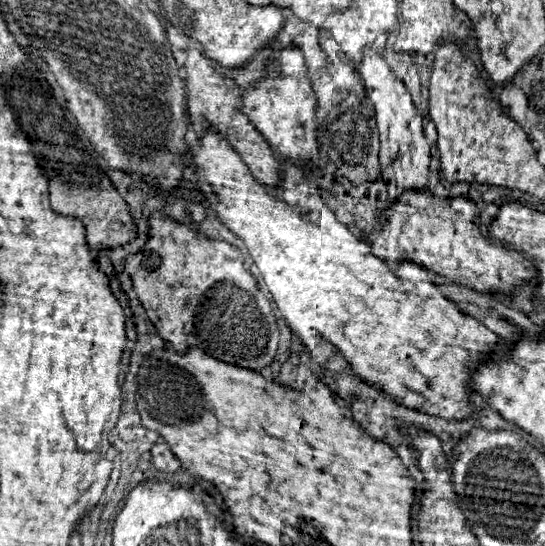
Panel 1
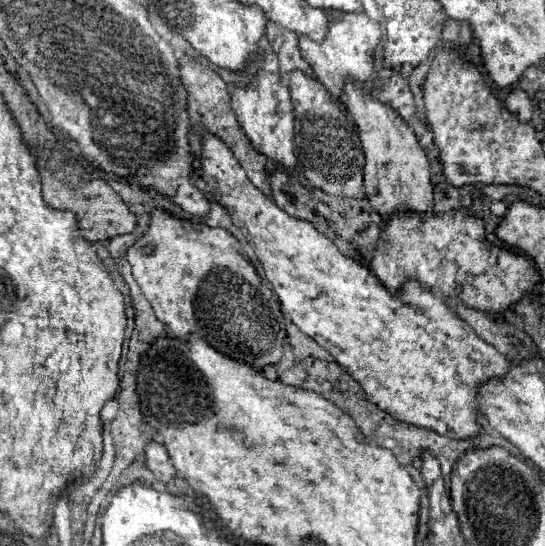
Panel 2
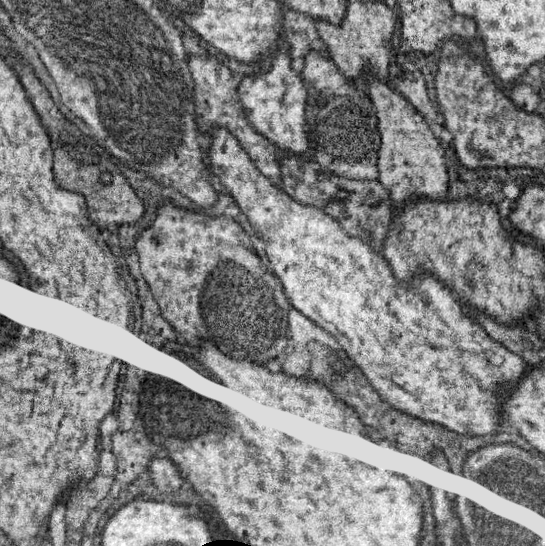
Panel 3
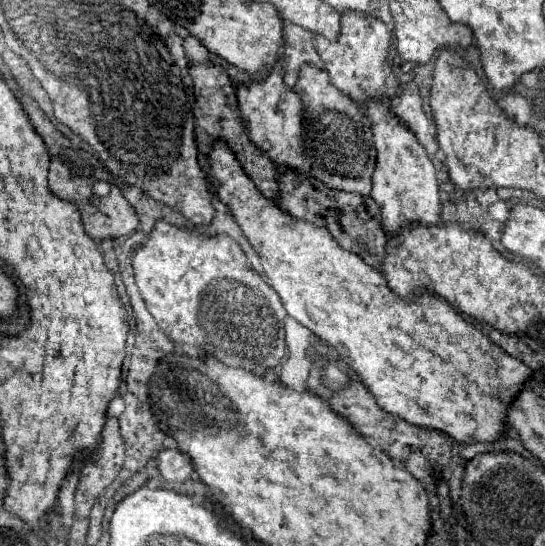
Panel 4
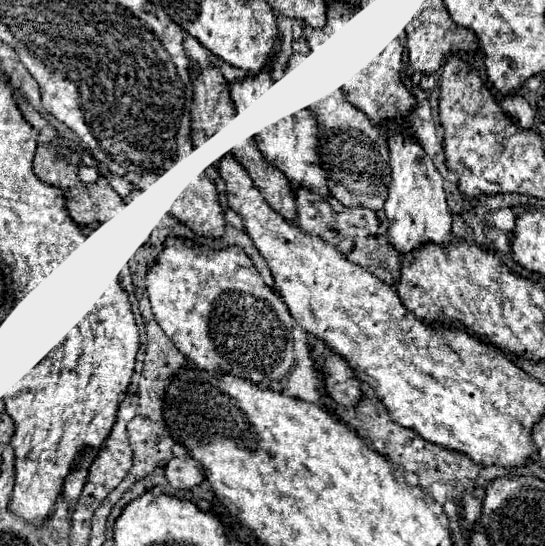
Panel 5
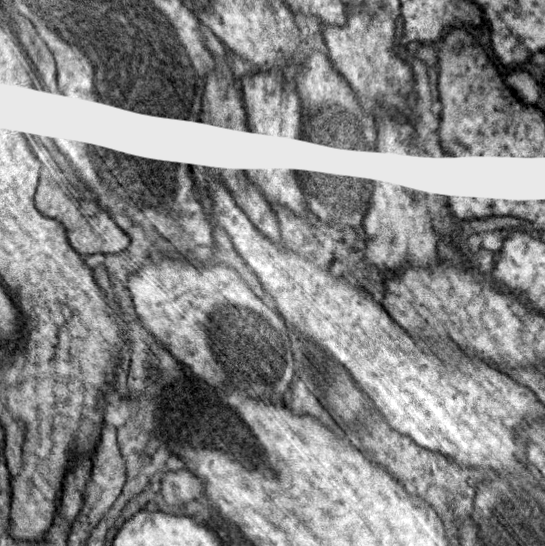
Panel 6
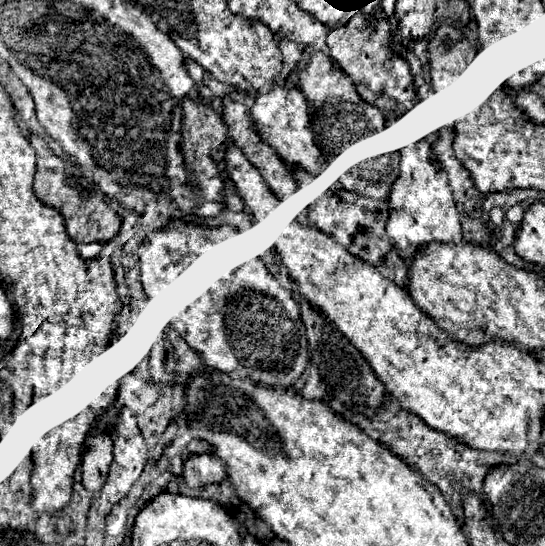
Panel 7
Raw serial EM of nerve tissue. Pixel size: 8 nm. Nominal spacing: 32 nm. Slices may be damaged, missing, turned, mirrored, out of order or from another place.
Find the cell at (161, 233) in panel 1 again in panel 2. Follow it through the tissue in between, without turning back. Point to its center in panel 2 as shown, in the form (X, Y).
(200, 280)

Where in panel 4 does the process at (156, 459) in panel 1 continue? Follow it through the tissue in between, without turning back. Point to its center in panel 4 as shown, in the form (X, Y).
(176, 467)

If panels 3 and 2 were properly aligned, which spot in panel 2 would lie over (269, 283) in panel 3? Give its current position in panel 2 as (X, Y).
(266, 296)

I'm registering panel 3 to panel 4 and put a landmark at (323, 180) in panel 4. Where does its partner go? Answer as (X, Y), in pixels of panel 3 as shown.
(328, 169)

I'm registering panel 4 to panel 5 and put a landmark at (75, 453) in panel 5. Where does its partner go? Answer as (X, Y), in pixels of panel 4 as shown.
(69, 447)

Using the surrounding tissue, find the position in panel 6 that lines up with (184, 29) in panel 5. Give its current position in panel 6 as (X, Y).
(196, 14)

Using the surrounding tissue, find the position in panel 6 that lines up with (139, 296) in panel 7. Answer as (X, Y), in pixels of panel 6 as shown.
(134, 326)

